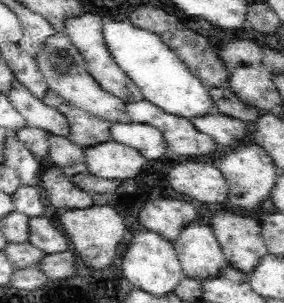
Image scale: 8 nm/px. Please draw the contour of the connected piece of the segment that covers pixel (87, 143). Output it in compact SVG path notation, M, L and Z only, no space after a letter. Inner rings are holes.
M49 89L43 101L50 108L59 110L66 116L70 125L69 140L80 147L92 147L96 143L111 141L112 123L103 118L95 117L85 110L79 109L65 98Z

